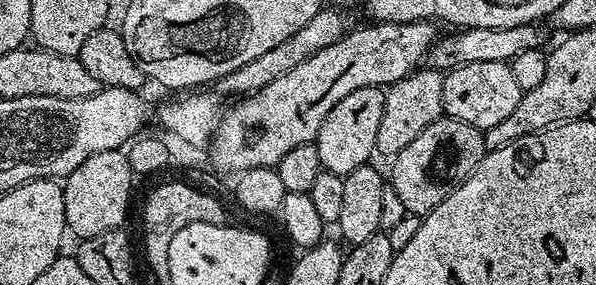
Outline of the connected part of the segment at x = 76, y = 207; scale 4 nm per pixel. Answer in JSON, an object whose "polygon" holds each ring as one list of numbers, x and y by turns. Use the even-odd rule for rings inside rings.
{"polygon":[[125,151,92,154,92,158,76,166,76,170,65,177,62,193,67,229,73,235,75,232,79,241,121,229,126,220,126,211,130,208,130,187,134,183,136,177,130,171]]}

